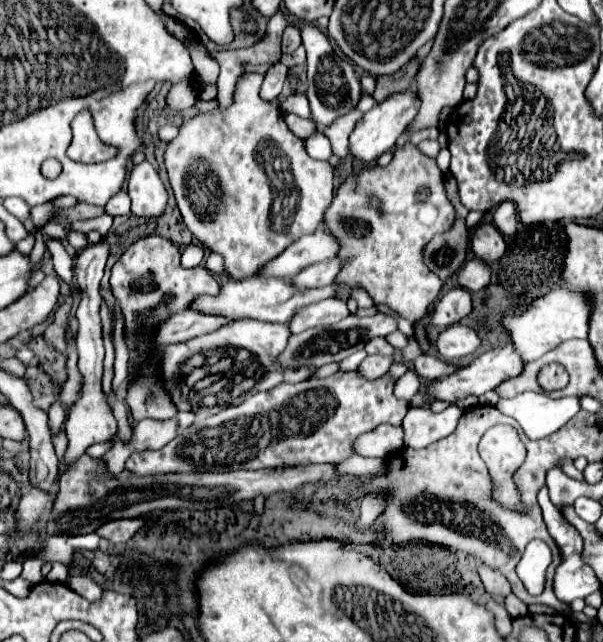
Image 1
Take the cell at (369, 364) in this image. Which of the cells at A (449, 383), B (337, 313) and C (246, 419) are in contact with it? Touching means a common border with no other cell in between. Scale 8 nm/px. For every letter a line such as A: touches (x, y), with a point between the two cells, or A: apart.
A: apart
B: apart
C: touches (368, 378)

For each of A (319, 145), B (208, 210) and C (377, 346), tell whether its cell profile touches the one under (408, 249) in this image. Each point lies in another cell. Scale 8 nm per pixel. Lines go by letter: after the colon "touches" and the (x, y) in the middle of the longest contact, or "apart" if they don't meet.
A: apart
B: touches (327, 209)
C: apart

